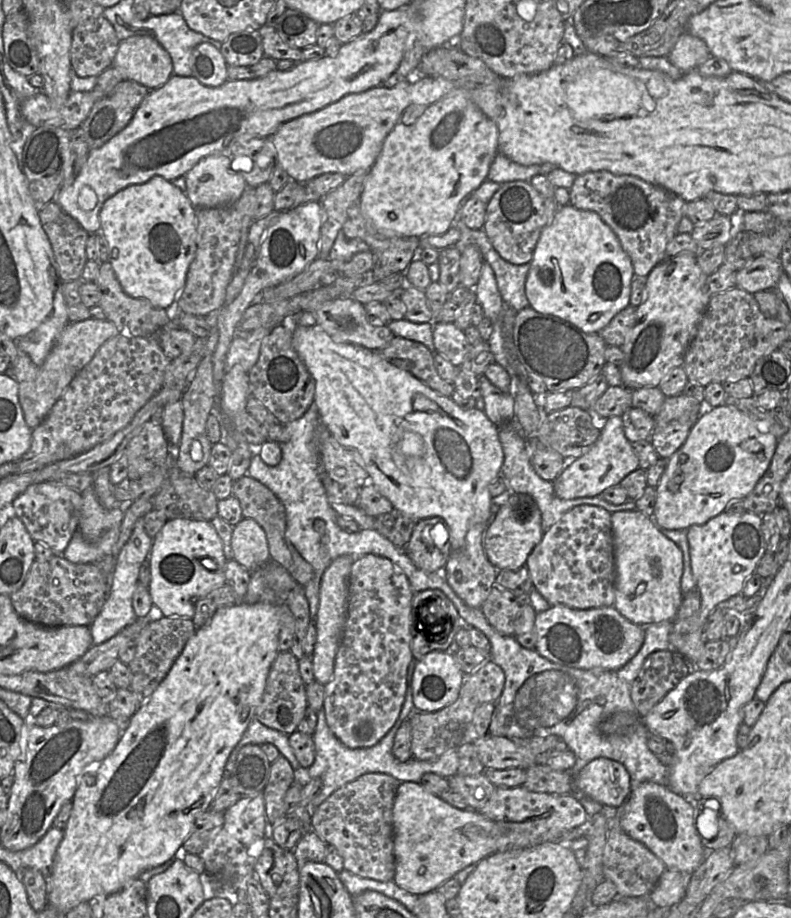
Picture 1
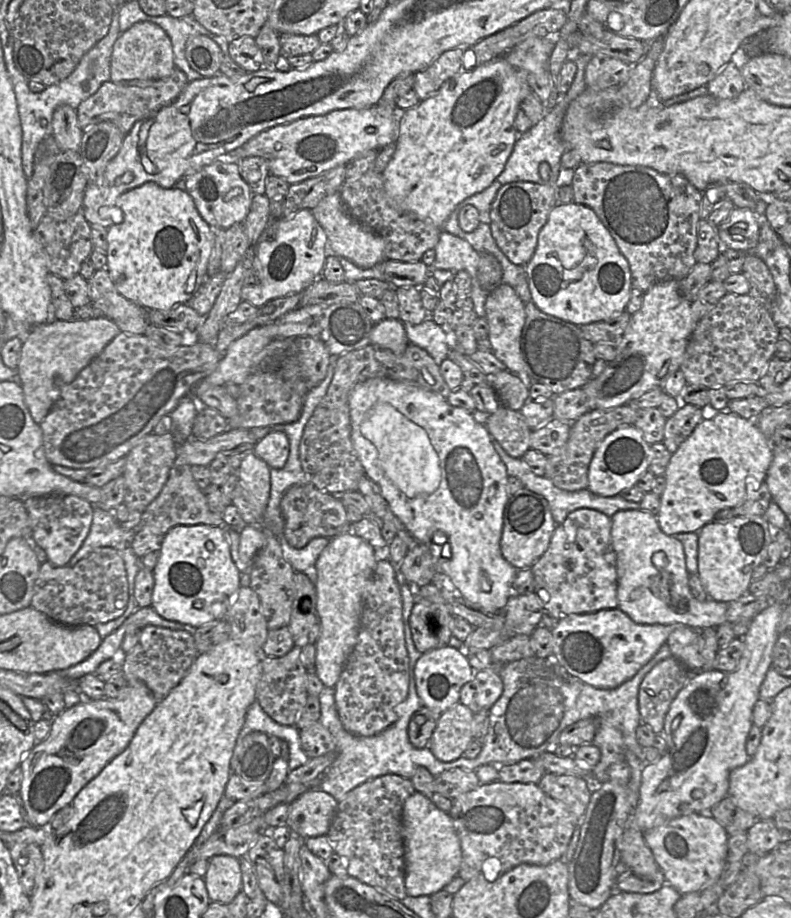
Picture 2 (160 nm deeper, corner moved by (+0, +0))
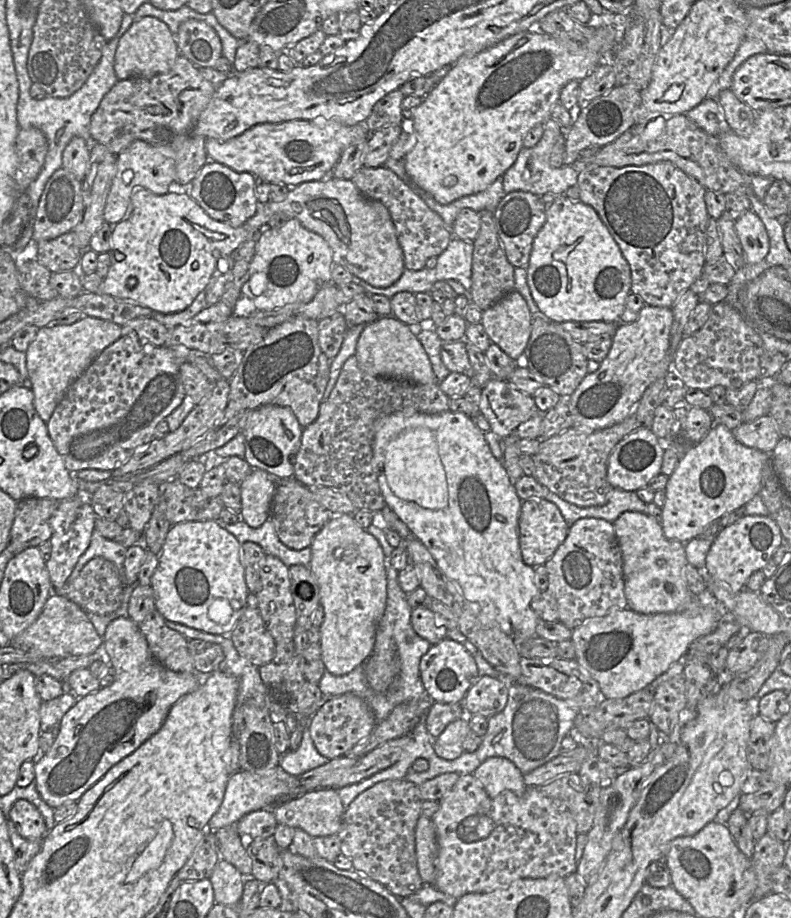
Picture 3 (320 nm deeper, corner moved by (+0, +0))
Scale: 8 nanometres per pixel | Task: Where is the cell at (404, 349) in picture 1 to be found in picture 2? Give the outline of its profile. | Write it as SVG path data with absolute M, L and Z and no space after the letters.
M409 343L401 354L377 345L367 345L341 354L325 396L305 425L299 446L300 462L308 482L321 491L331 494L358 491L359 481L365 476L365 469L351 440L349 394L357 383L375 377L419 386L436 392L445 399L448 399L452 391L431 355L413 343Z

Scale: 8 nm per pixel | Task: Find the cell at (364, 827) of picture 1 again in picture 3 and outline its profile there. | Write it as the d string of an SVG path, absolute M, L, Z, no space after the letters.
M406 779L385 780L360 793L344 811L341 828L337 833L340 839L341 854L352 861L353 869L383 885L398 898L413 895L424 886L419 874L415 830L423 800L419 785Z

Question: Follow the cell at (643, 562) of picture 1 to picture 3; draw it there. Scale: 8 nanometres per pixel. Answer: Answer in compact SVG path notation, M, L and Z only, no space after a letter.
M626 511L623 512L613 523L615 535L620 547L620 551L622 554L623 559L623 577L624 577L624 591L625 597L627 599L627 608L631 609L634 612L640 614L656 614L656 613L672 613L672 612L682 612L686 608L692 605L693 602L699 602L698 597L693 594L687 586L684 568L685 565L688 563L685 554L685 546L683 542L678 540L670 540L667 539L664 535L662 526L658 523L653 517L644 513L644 512L637 512L637 511Z

